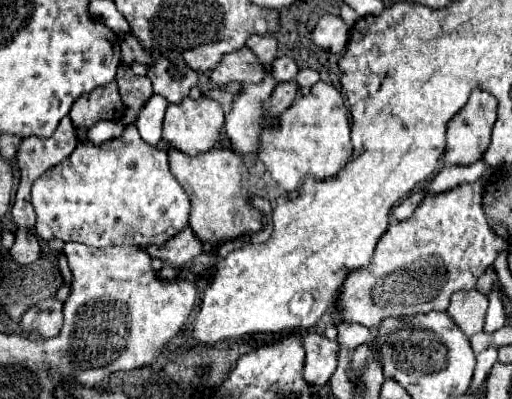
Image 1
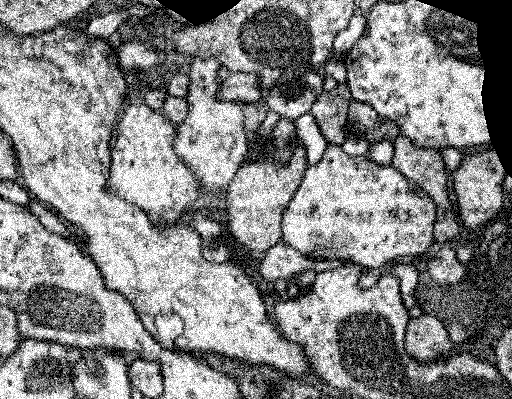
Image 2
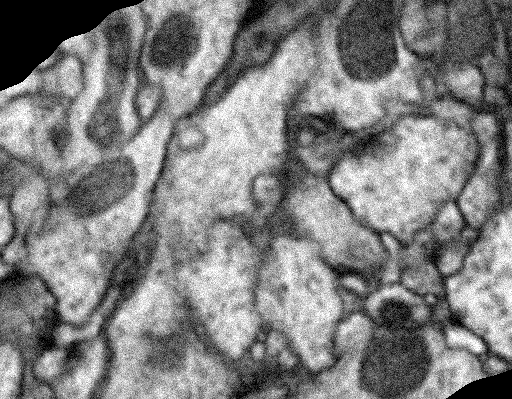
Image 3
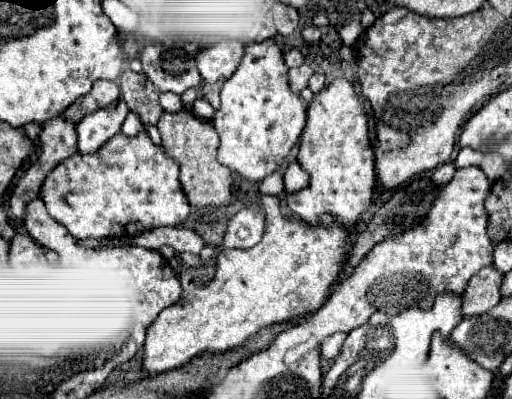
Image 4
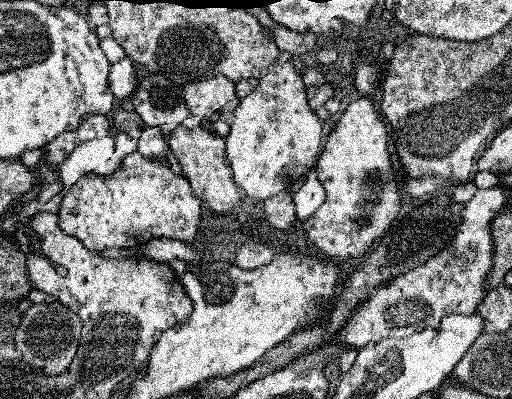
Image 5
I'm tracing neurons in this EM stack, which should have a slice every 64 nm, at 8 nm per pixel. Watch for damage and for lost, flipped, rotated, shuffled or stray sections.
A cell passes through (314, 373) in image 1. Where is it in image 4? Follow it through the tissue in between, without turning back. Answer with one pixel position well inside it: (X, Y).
(332, 346)

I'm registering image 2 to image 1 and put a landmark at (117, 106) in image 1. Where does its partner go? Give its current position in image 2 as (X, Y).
(350, 124)

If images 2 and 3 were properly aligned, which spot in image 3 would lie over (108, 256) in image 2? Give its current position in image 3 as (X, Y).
(160, 224)

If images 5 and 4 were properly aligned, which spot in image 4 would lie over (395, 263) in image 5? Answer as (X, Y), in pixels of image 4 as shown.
(383, 240)

